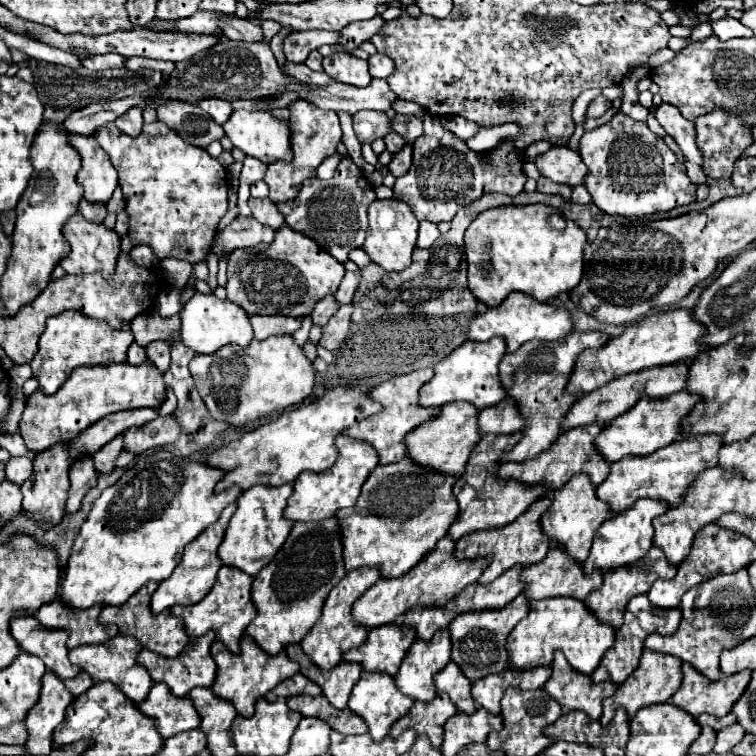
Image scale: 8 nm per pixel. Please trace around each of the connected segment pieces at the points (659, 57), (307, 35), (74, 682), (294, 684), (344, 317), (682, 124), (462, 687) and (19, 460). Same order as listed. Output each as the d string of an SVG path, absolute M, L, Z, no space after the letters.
M660 49L660 51L656 51L650 59L648 59L648 63L650 63L650 67L654 69L654 67L660 67L662 63L668 63L668 61L672 61L676 57L676 53L672 51L672 49Z
M324 30L294 31L284 39L286 59L292 63L304 63L308 53L322 45L334 45L338 32Z
M80 671L80 673L78 673L74 679L66 679L66 681L64 681L64 685L68 685L70 693L78 697L80 693L88 691L88 689L94 685L94 681L92 681L92 677L88 677L88 673Z
M296 673L296 675L292 675L290 679L286 679L286 681L282 681L276 689L270 689L268 693L266 693L266 697L268 697L268 701L274 701L278 695L300 695L300 693L306 693L306 695L320 695L322 693L322 689L314 683L314 681L308 681L306 677L302 679L304 675L302 673Z
M342 305L338 309L338 313L334 313L330 317L328 325L322 329L322 337L319 341L320 346L328 349L328 351L334 351L334 349L340 347L348 336L353 310L353 305Z
M662 103L656 111L656 119L660 121L660 125L666 129L666 133L670 137L674 137L674 141L680 145L684 157L688 161L694 161L698 165L702 165L702 155L700 149L696 147L696 129L694 123L684 119L680 115L680 111L668 103Z
M450 661L440 673L436 673L434 683L436 683L438 691L444 691L444 693L450 695L452 703L460 711L464 711L464 713L474 713L476 711L476 705L474 705L472 695L470 695L472 683L468 681L468 677L464 677L460 673L460 667L454 661Z
M12 457L6 465L6 479L16 483L16 485L22 485L28 477L32 475L32 463L30 459L26 457Z

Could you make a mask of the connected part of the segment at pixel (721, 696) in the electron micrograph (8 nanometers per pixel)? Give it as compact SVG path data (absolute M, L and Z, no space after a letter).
M688 663L682 665L682 673L684 673L682 685L672 695L672 703L694 717L702 713L716 717L728 715L738 697L742 697L752 675L752 671L744 669L730 677L724 675L718 681L708 681L708 677L696 673L696 669L692 669L692 665Z

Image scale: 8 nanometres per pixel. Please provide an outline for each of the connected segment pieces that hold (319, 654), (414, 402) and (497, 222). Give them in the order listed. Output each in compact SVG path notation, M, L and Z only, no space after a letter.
M352 569L328 595L326 603L324 603L324 611L318 619L318 623L310 629L310 633L302 639L302 649L304 653L322 669L334 669L340 661L342 655L354 647L360 647L366 641L368 629L364 629L364 625L356 625L356 621L352 621L352 605L358 597L362 597L362 593L366 589L370 589L376 581L380 579L380 571L378 569Z
M418 369L418 371L406 373L406 375L398 375L398 377L390 379L390 381L380 383L378 387L372 389L372 399L378 401L378 403L382 403L384 409L378 415L372 415L372 417L368 417L368 419L352 425L344 433L350 435L350 437L356 437L356 439L372 443L372 447L380 455L380 463L402 461L406 457L404 437L408 435L408 431L420 427L424 421L428 421L428 419L432 419L432 417L436 417L440 413L440 409L424 409L418 403L418 391L420 391L420 387L426 381L432 379L432 375L434 375L432 369Z
M504 205L484 211L464 235L470 291L488 307L500 305L514 291L532 295L538 301L570 293L584 271L584 243L586 233L549 205Z

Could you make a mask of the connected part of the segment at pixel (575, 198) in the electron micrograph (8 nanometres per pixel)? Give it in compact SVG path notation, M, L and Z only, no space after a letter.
M576 185L576 187L572 189L572 197L570 197L570 201L572 201L572 203L580 203L580 205L584 205L584 203L590 203L592 197L590 197L590 193L584 189L584 185Z

